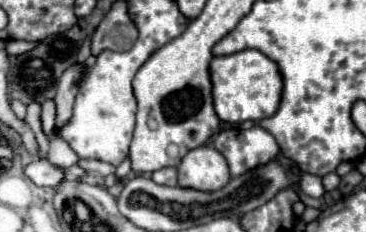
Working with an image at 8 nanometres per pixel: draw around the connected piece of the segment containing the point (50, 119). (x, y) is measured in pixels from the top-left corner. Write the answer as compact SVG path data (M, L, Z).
M44 100L42 102L42 128L46 134L52 134L54 122L56 122L56 102Z

